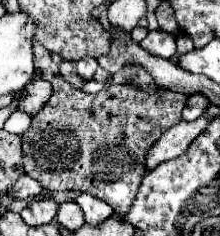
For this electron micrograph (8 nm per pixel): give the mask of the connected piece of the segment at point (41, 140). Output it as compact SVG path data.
M33 41L35 71L53 87L51 99L31 117L31 127L23 133L23 165L25 173L49 191L75 189L91 193L113 207L117 217L123 217L135 199L145 169L147 149L171 125L181 121L181 111L187 95L173 91L145 93L129 85L113 85L105 93L83 93L71 89L59 77L59 65L51 53Z

